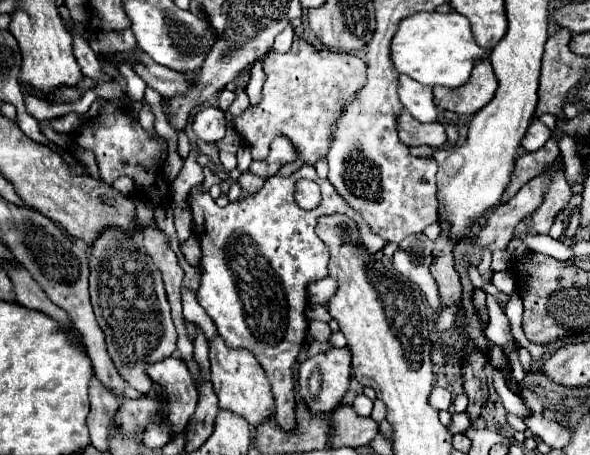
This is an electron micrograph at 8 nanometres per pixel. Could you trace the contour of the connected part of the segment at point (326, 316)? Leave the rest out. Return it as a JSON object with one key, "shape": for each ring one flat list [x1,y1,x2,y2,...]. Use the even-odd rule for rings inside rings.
{"shape":[[309,304,305,315,309,322,318,320,329,323,332,320,328,308,325,305]]}

